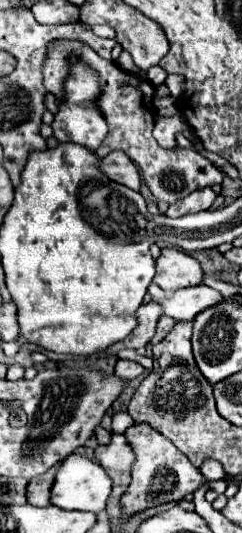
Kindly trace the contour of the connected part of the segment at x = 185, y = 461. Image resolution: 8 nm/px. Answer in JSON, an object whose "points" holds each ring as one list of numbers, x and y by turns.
{"points":[[145,422,133,424,125,432,125,438,127,438,127,442,131,442,133,450,137,454,135,466,131,470,133,480,121,498,121,504,127,510,125,514,135,514,135,512,141,512,151,506,181,500,181,498,185,498,185,494,193,494,197,488,207,484,207,480,203,478,199,468,195,468,189,462,189,458,183,452,179,452,175,444,169,442,169,438,165,438,161,432,157,432,149,424,145,424]]}

